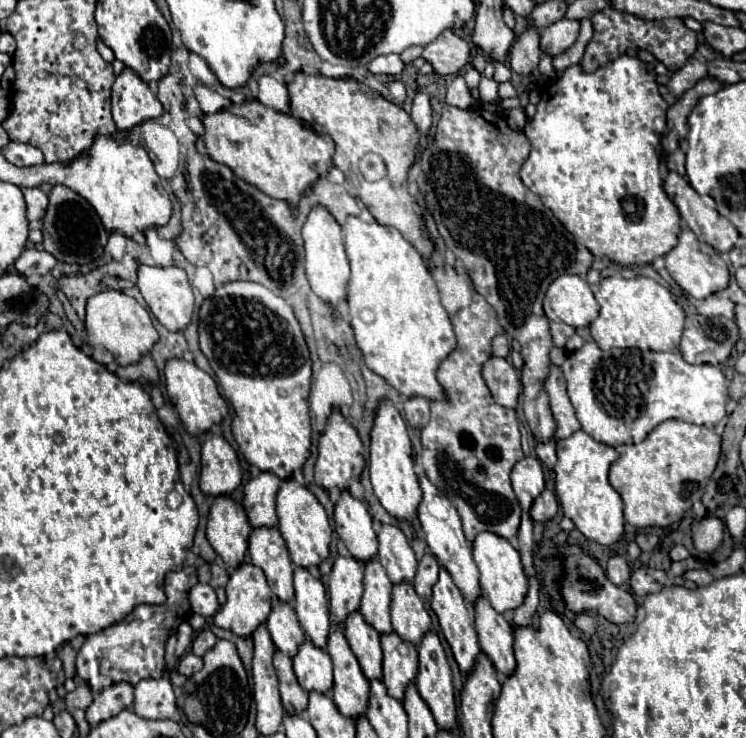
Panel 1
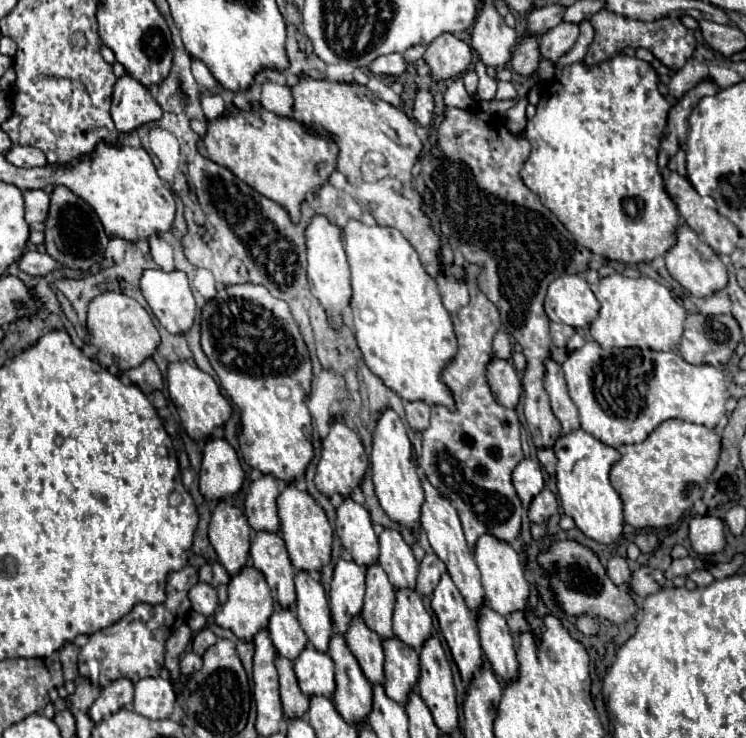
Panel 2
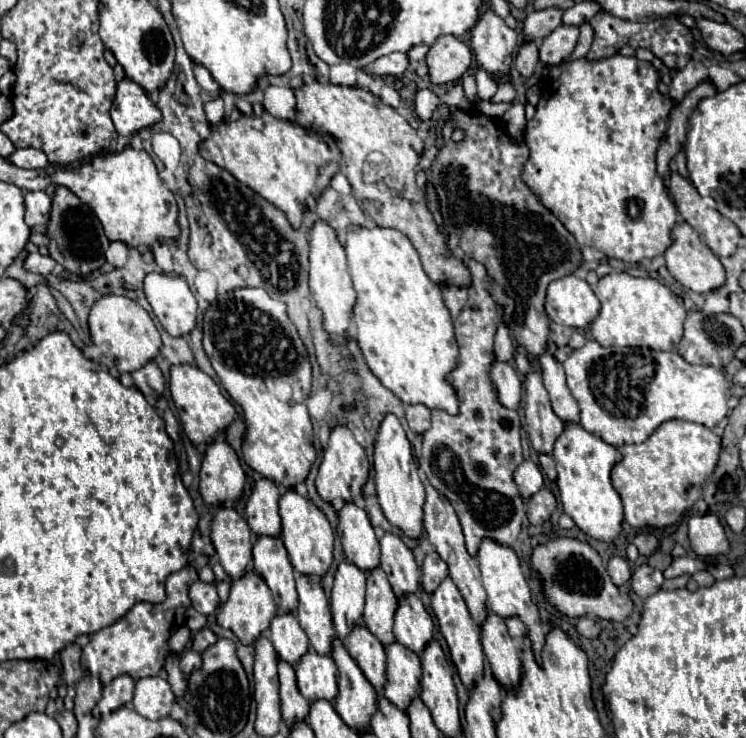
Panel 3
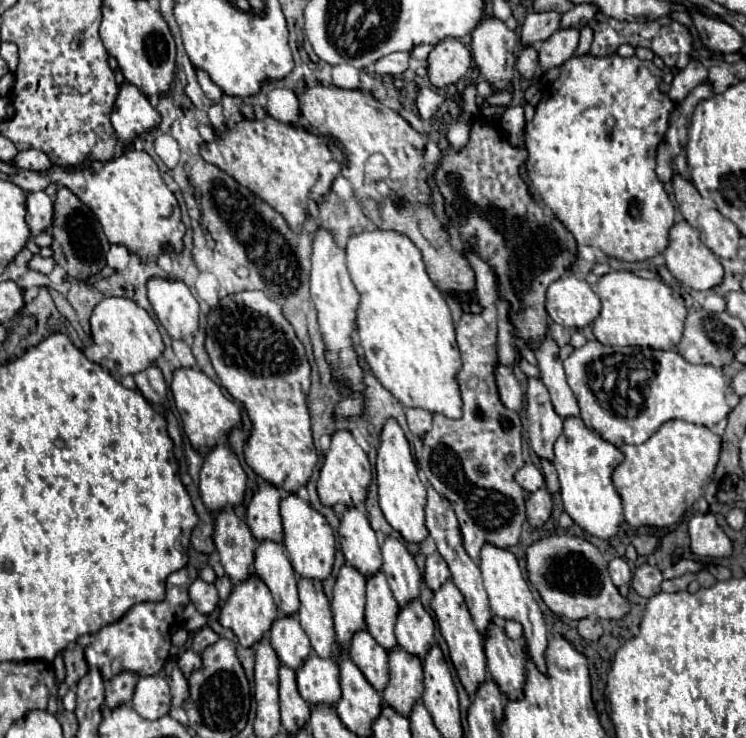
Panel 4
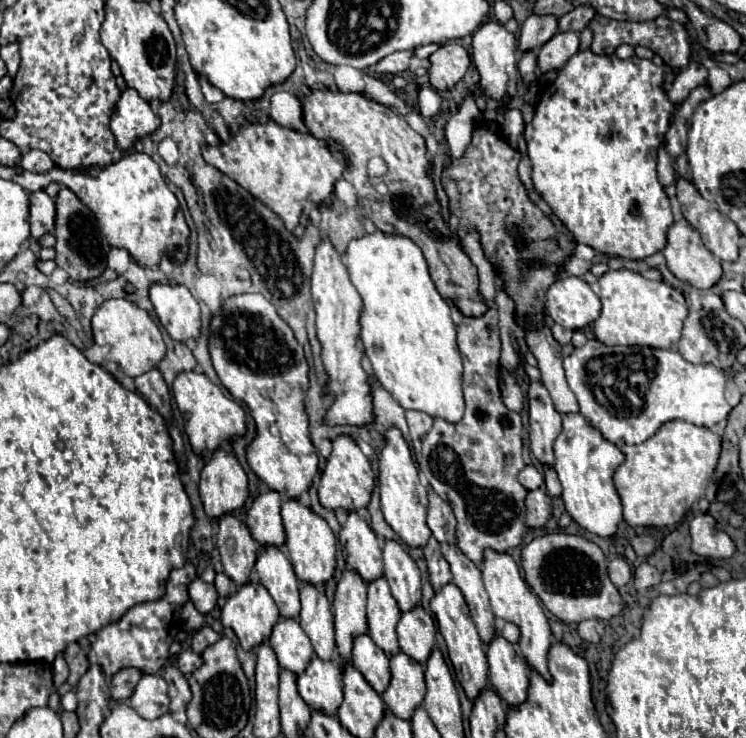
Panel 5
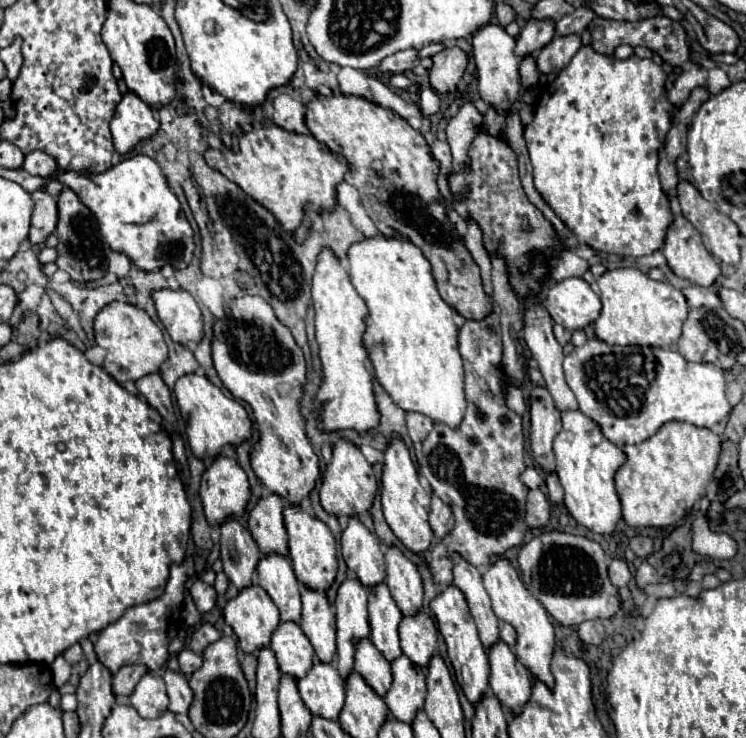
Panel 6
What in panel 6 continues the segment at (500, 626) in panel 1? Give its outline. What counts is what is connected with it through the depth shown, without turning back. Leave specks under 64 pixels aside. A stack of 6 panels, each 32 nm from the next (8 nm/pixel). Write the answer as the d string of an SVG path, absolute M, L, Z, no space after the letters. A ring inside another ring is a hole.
M498 640L488 648L490 688L508 712L520 712L530 698L532 674L520 664L514 650Z

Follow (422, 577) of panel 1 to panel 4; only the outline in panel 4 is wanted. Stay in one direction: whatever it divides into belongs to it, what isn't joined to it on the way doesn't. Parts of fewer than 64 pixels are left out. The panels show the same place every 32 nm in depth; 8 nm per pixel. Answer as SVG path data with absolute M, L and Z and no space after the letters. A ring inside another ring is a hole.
M438 552L430 554L430 558L426 558L426 568L424 568L424 582L426 586L436 592L440 588L442 582L446 582L450 578L448 574L448 566L442 560L442 556Z

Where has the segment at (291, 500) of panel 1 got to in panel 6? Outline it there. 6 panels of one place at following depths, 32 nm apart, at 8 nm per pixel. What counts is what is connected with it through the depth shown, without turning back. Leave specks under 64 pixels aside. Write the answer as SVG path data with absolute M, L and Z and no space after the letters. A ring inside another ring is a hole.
M286 504L284 508L284 526L288 532L288 556L292 560L292 568L296 572L296 578L306 584L308 588L326 590L338 570L336 562L336 540L330 532L330 528L322 522L310 516L302 506L298 504Z

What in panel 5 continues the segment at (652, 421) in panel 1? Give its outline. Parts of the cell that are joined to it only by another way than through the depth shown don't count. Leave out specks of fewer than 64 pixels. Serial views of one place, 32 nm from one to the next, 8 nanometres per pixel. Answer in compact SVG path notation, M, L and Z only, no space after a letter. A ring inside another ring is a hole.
M588 340L582 348L576 348L563 360L566 380L578 398L580 414L596 428L600 434L616 444L642 444L648 440L664 422L684 420L696 426L712 428L730 414L730 406L724 398L726 376L724 370L712 364L690 364L676 350L654 350L640 346L606 346L598 340Z

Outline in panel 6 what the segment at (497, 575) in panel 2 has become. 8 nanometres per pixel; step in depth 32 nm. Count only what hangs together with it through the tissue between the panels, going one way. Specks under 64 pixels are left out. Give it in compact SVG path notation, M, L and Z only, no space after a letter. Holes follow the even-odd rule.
M500 556L500 558L492 558L484 570L484 586L486 592L490 594L492 600L492 610L494 614L512 624L518 630L518 640L516 640L516 656L518 660L544 684L548 684L552 688L554 678L550 674L550 660L552 660L552 652L558 644L556 636L554 636L554 628L550 624L550 618L544 610L544 606L528 592L528 588L524 588L524 582L518 576L518 570L514 568L514 564Z

